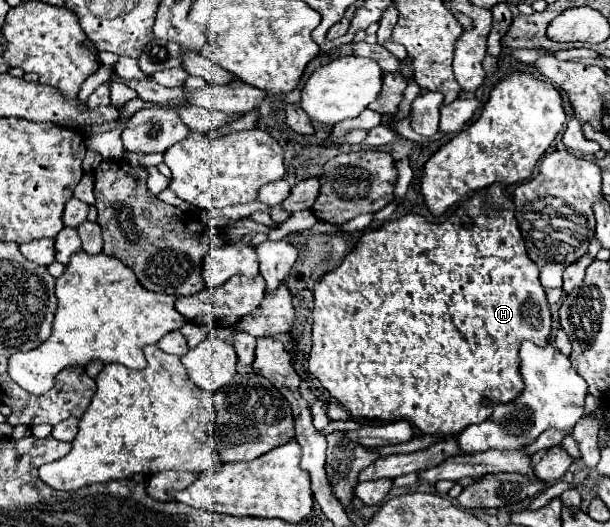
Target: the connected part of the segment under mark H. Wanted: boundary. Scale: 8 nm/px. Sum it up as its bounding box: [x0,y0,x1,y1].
[309,183,551,437]

